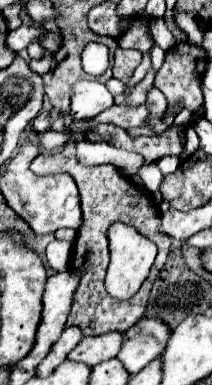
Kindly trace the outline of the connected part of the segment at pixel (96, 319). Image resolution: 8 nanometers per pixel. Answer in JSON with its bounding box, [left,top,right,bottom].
[32,144,170,336]

